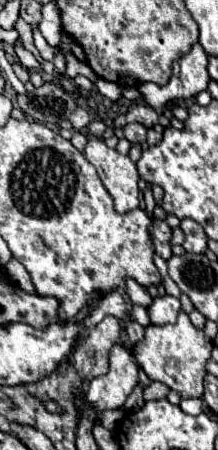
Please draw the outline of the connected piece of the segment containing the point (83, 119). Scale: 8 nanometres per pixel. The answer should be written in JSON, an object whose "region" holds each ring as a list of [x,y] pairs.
{"region":[[[76,108],[72,112],[72,116],[70,116],[70,122],[72,122],[74,130],[82,130],[82,128],[86,128],[90,124],[90,116],[88,116],[88,112],[84,108]]]}

